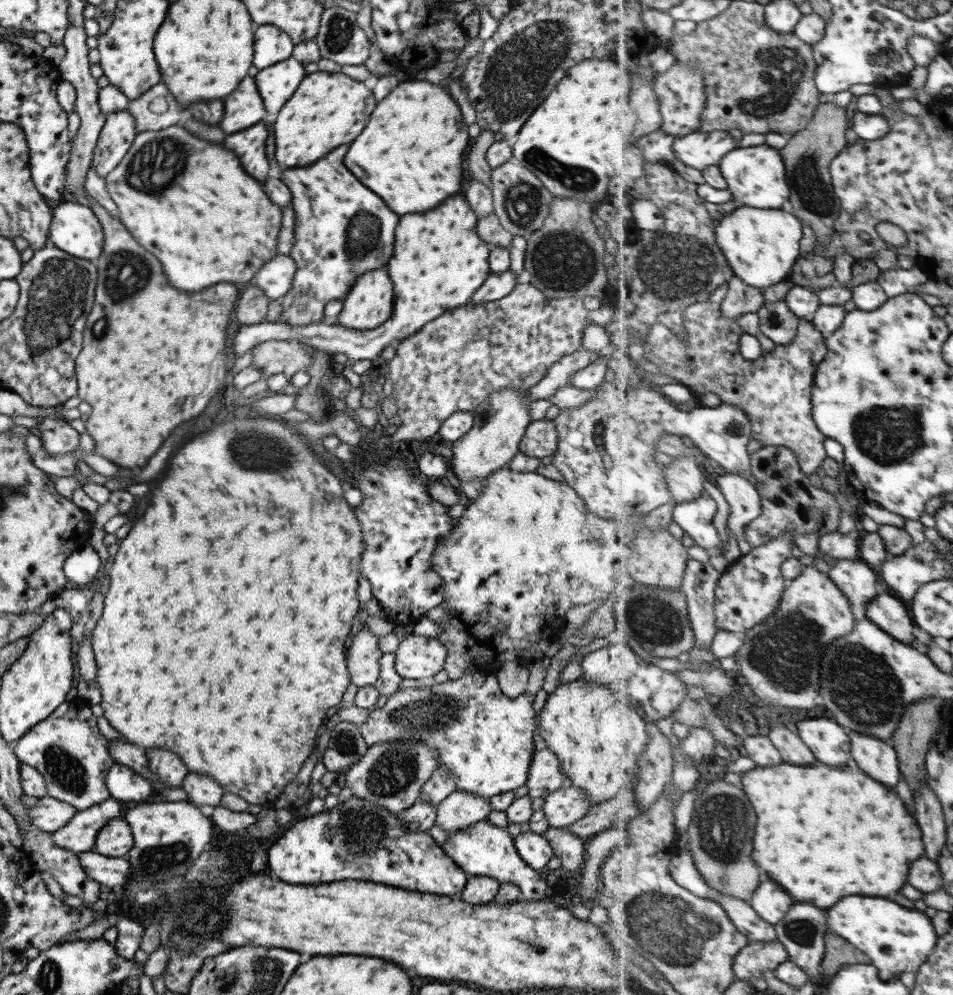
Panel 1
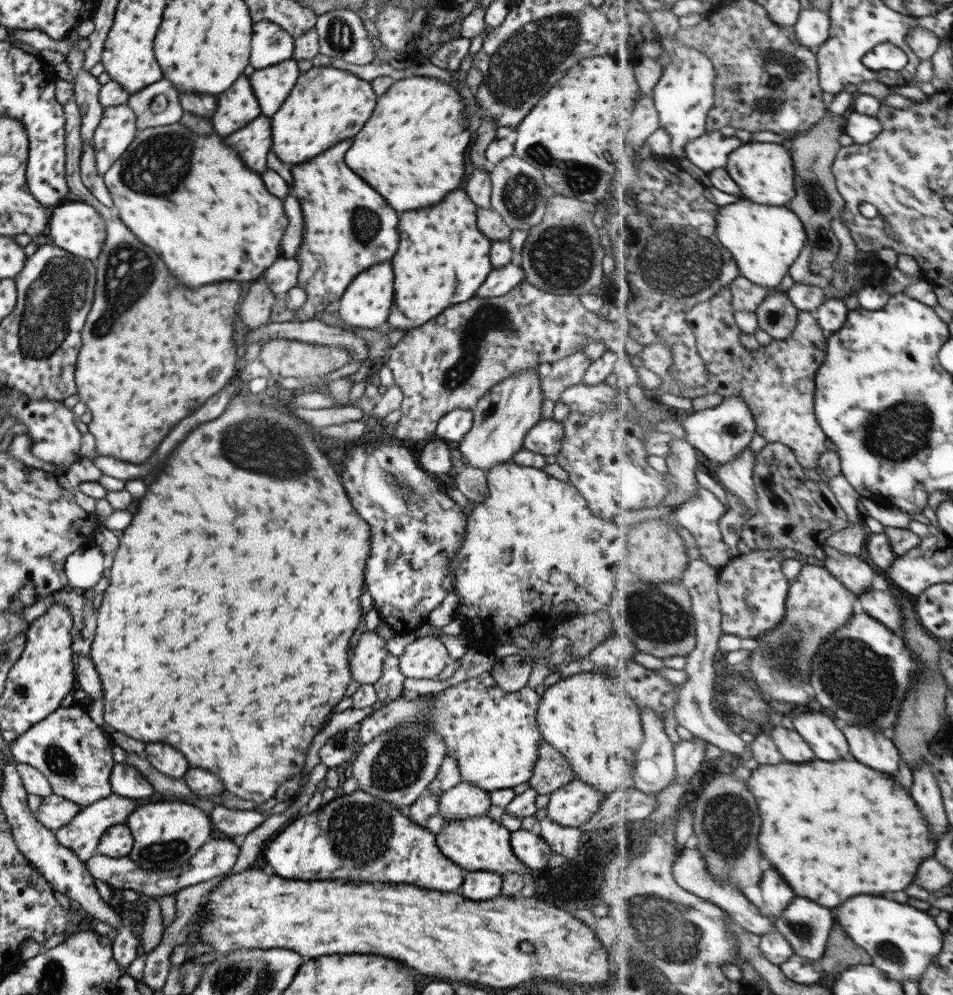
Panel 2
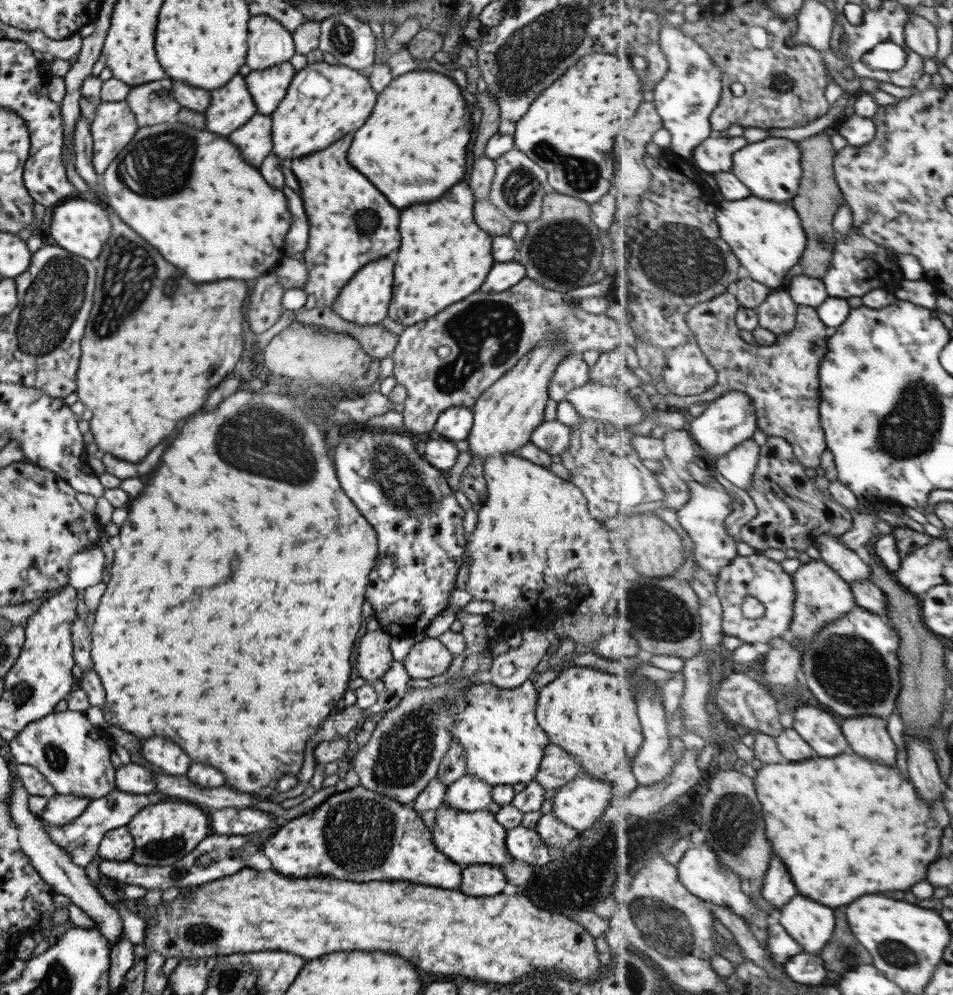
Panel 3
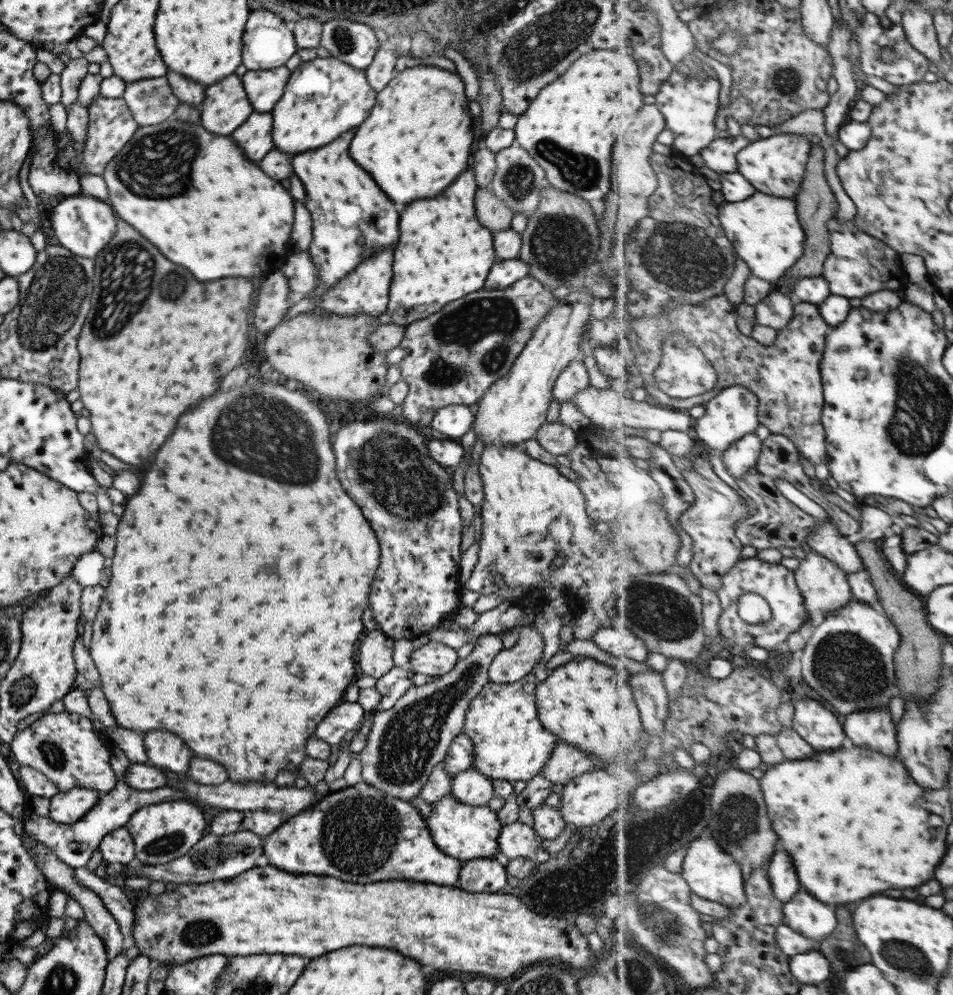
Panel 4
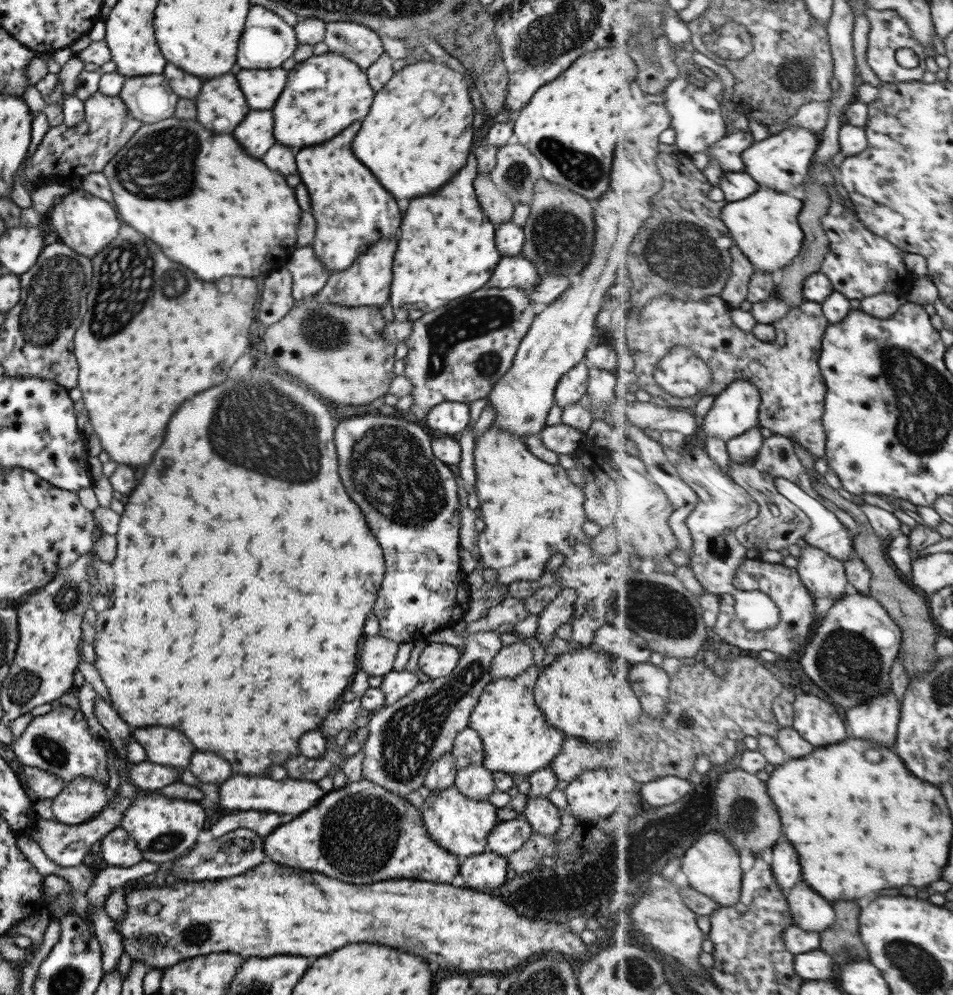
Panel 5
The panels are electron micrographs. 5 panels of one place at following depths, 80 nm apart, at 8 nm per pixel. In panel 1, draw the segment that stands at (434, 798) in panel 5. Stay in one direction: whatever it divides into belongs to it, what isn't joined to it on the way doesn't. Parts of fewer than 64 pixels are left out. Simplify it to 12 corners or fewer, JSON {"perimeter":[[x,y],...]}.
{"perimeter":[[486,819],[446,835],[443,852],[469,877],[545,900],[545,881],[503,827]]}

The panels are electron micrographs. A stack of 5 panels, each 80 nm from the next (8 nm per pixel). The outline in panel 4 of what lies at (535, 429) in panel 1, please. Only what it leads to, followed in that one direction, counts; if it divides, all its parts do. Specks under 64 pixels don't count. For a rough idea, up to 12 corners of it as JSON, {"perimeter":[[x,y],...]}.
{"perimeter":[[557,422],[542,424],[533,436],[543,450],[567,455],[575,432]]}

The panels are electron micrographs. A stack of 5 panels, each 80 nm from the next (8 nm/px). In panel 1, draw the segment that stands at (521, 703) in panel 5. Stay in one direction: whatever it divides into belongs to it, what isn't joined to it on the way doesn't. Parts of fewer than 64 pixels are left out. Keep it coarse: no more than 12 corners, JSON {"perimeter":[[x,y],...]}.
{"perimeter":[[493,675],[407,687],[369,712],[365,744],[413,740],[456,789],[523,786],[533,697]]}

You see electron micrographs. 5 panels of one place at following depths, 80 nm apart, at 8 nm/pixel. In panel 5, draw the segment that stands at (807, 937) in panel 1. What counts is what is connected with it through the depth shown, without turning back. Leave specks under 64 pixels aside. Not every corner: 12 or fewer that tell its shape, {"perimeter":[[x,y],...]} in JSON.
{"perimeter":[[799,880],[787,895],[795,925],[821,934],[832,902]]}

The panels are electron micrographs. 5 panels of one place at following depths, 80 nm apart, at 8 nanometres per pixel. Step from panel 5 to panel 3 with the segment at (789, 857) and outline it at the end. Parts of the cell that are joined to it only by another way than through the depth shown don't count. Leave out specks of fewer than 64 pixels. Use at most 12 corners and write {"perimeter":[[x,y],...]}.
{"perimeter":[[773,858],[764,897],[780,911],[799,894],[781,858]]}

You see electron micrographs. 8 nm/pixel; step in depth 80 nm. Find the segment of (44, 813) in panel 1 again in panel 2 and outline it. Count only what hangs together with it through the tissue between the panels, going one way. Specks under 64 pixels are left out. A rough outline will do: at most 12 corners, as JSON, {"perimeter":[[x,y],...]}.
{"perimeter":[[53,793],[35,812],[39,824],[52,832],[80,810]]}

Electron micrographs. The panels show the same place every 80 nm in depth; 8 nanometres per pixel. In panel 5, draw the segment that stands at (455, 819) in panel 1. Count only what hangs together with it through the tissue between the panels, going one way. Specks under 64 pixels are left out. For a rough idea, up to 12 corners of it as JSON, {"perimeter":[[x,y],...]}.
{"perimeter":[[481,762],[457,769],[453,786],[461,796],[487,801],[495,790]]}

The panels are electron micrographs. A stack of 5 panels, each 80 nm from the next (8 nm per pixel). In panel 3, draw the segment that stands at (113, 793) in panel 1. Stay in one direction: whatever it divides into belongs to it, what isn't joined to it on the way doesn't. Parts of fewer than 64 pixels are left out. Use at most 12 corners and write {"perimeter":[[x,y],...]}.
{"perimeter":[[135,763],[116,767],[117,790],[149,794],[156,782],[149,769]]}

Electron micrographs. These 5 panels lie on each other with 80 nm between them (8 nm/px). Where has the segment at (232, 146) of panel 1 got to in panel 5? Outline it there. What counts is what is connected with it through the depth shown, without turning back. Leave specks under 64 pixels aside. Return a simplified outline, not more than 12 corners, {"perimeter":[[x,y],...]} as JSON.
{"perimeter":[[269,110],[249,112],[233,138],[249,156],[273,146]]}

